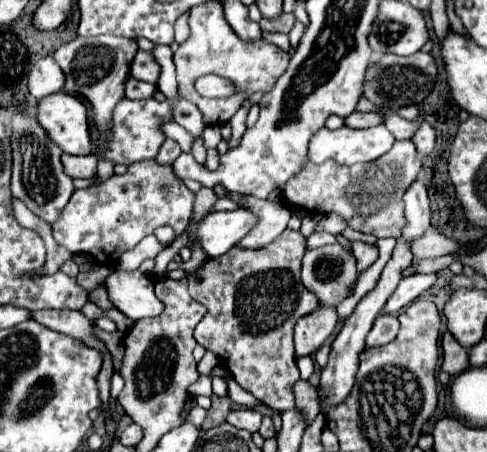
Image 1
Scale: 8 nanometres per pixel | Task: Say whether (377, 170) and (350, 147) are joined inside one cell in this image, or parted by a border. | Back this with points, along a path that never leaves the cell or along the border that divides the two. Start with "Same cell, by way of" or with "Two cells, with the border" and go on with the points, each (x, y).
Two cells, with the border (308, 161), (320, 164), (328, 159), (334, 159), (334, 161), (342, 165), (349, 166), (372, 162), (388, 153), (397, 140)

